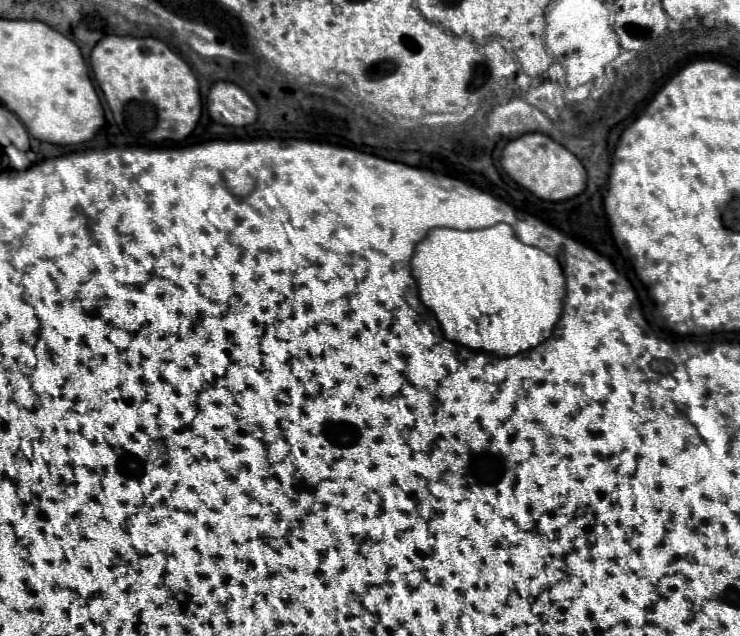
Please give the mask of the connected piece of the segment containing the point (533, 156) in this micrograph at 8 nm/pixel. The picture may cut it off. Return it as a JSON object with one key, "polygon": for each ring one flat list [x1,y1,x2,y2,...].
{"polygon":[[526,133,510,141,502,151,502,167,518,185,544,201,572,199,586,187,586,169,578,157,542,133]]}

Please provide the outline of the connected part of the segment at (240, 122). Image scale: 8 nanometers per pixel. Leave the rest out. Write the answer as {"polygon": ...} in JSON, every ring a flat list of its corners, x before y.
{"polygon":[[218,81,208,93,208,113,216,123,244,127,256,121,258,109,244,89,234,83]]}

